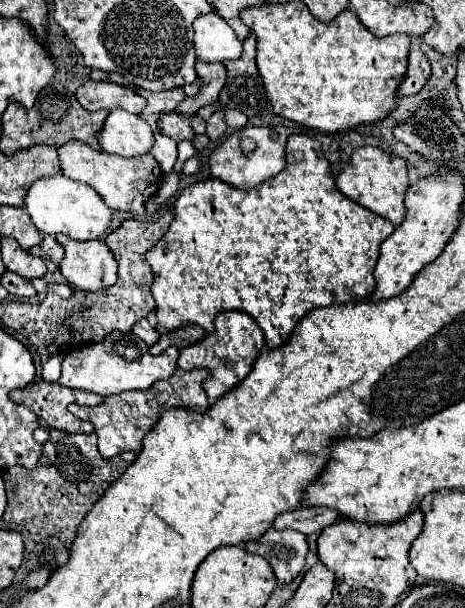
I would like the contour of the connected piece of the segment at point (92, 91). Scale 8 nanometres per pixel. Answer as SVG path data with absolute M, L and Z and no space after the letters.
M89 79L87 83L83 83L77 93L75 93L77 101L81 103L81 107L85 107L87 111L99 111L99 109L127 109L129 113L139 115L141 109L145 107L145 97L135 93L129 87L111 83L111 81L93 81Z

